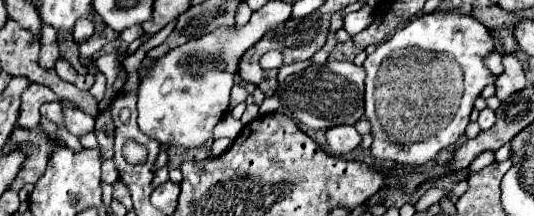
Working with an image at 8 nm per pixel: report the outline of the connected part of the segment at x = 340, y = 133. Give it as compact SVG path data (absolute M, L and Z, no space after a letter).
M335 126L327 130L327 142L335 154L347 154L361 144L361 134L355 126Z

